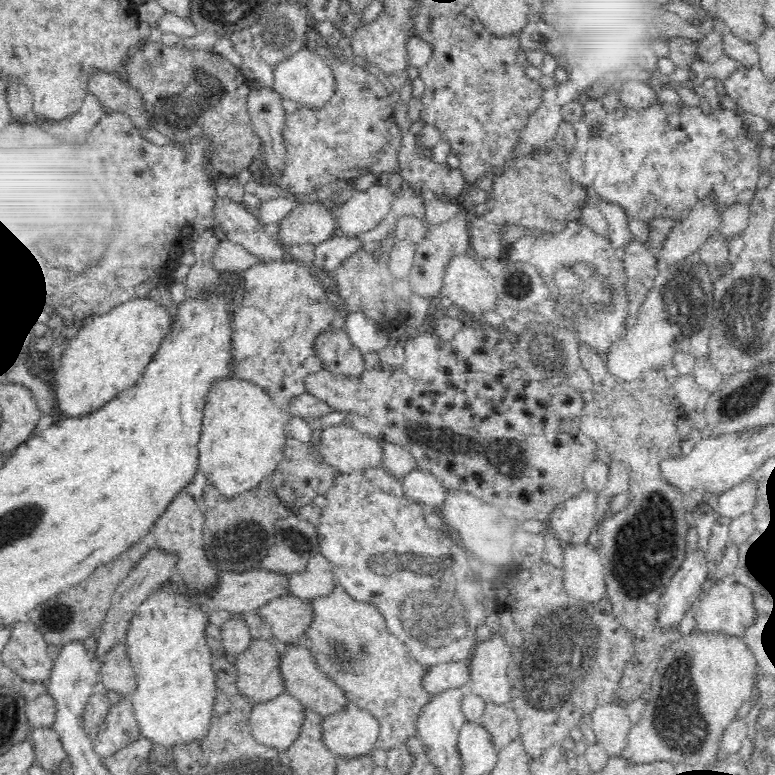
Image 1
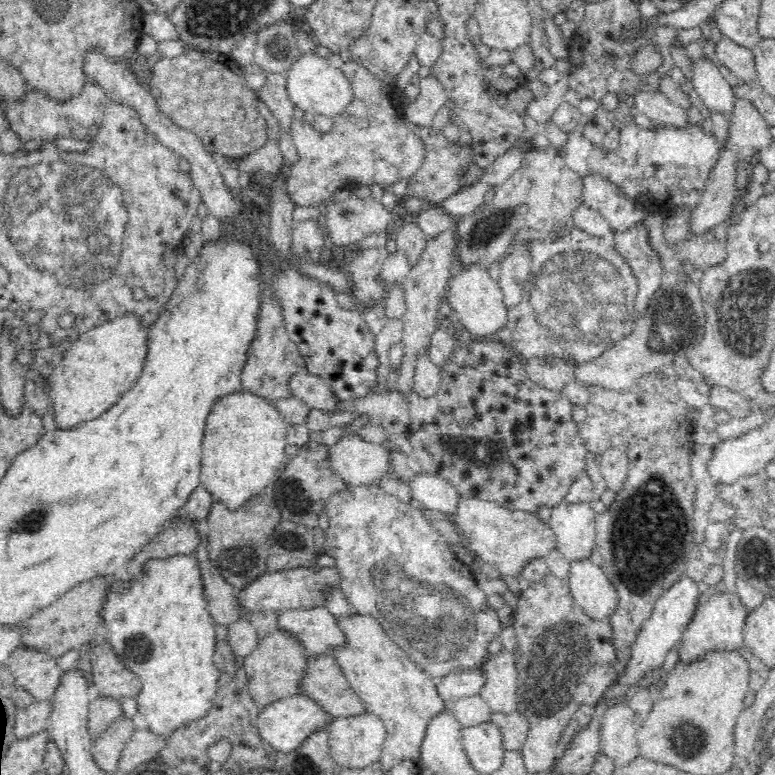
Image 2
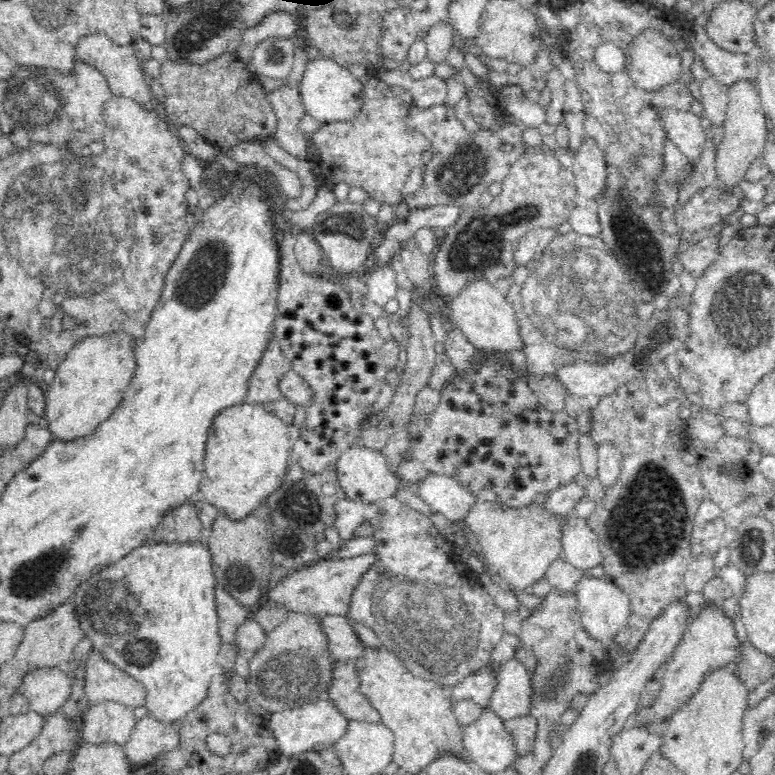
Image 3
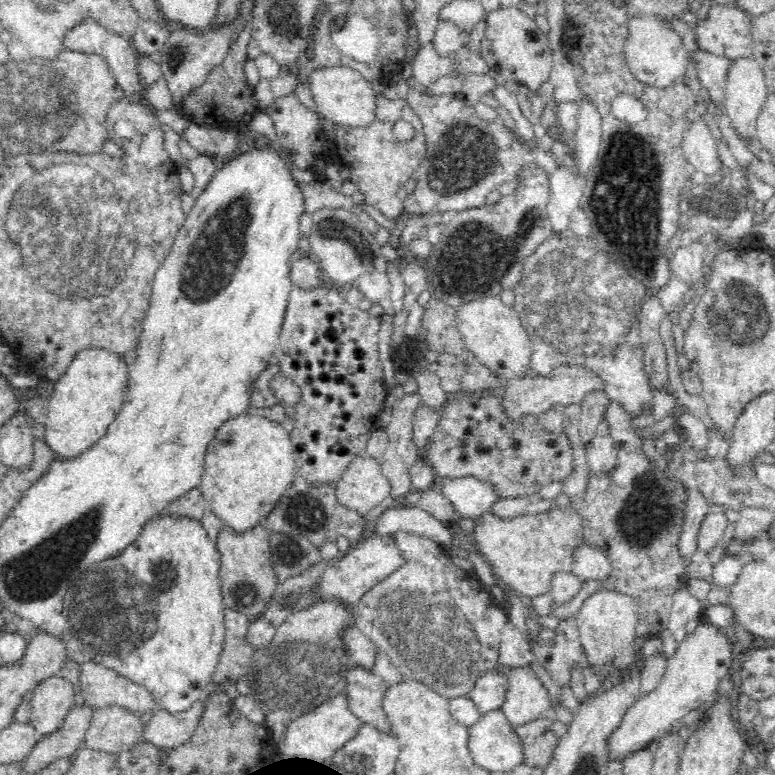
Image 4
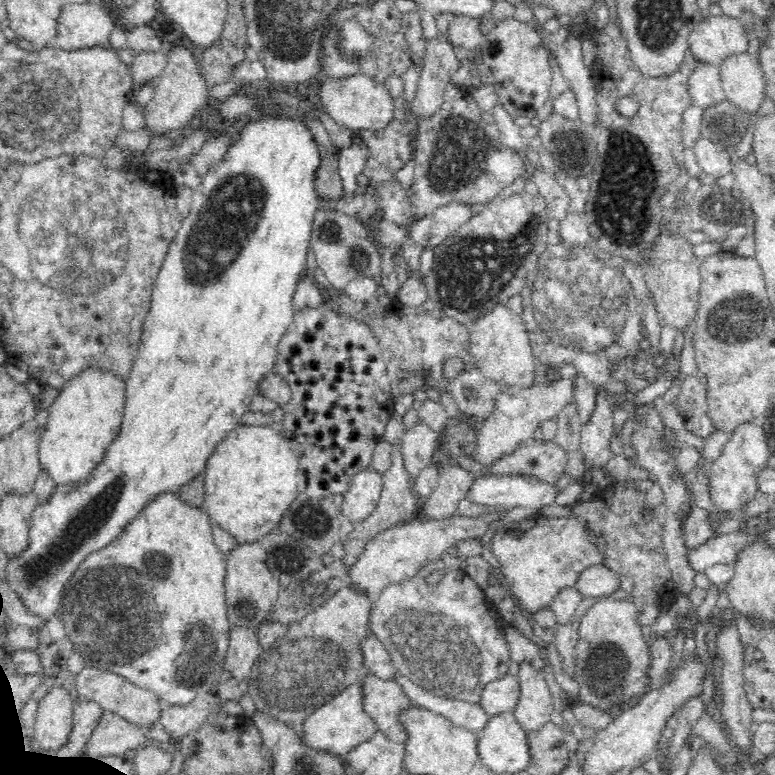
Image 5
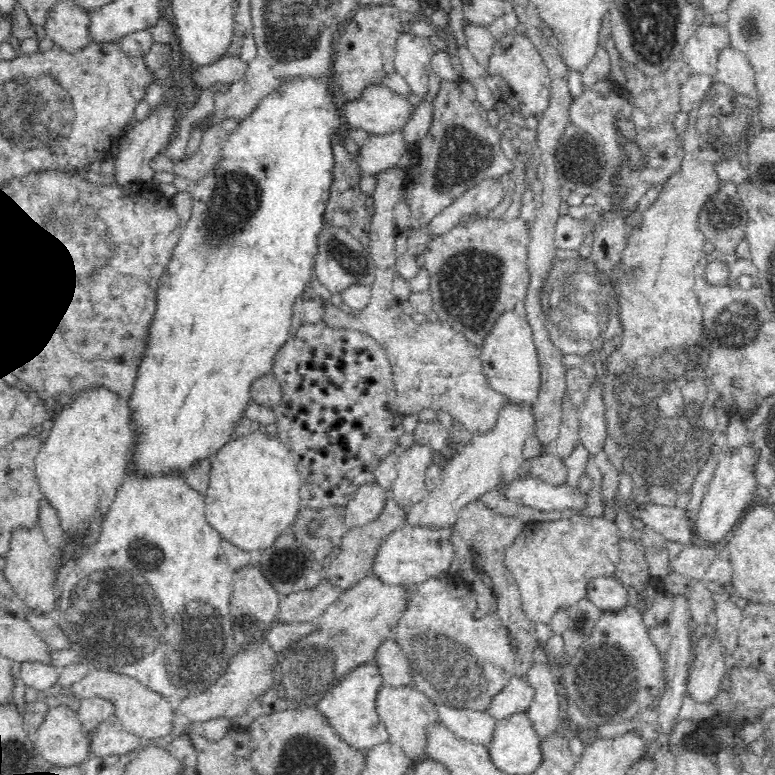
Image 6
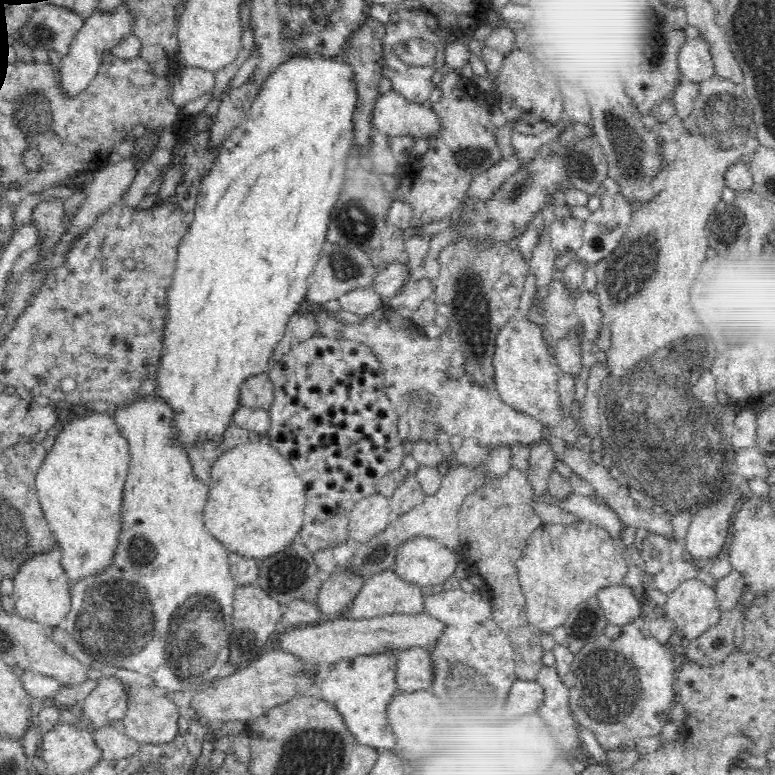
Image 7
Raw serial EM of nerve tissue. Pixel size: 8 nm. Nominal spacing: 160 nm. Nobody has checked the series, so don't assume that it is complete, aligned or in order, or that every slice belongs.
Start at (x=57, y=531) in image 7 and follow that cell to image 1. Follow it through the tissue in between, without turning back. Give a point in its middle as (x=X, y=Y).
(x=109, y=356)

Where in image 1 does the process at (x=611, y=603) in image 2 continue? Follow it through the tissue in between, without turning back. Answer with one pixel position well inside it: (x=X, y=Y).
(x=583, y=572)

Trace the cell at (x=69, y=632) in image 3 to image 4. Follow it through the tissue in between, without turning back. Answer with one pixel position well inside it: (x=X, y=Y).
(x=46, y=655)

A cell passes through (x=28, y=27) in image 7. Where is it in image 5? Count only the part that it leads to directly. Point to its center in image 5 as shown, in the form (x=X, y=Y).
(x=85, y=26)

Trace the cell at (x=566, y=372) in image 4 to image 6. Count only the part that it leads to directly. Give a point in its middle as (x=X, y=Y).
(x=485, y=464)

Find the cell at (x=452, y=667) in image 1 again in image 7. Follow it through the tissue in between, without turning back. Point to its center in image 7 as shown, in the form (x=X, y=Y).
(x=525, y=698)

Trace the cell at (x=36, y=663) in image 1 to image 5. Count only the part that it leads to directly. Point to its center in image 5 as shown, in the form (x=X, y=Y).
(x=54, y=717)

